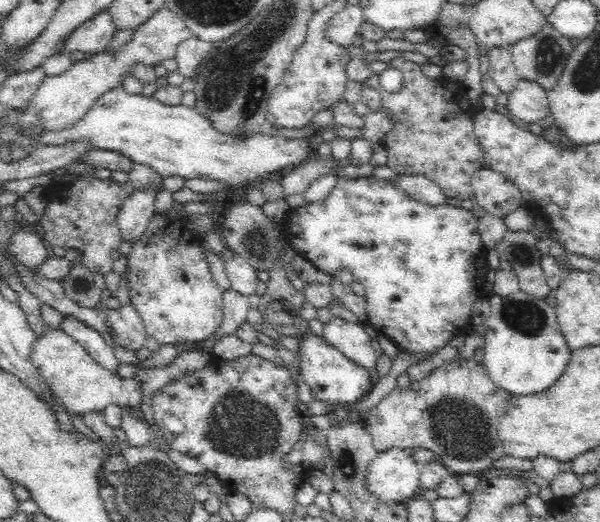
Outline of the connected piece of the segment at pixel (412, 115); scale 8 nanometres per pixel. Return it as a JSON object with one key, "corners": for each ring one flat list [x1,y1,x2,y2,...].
{"corners":[[402,58,390,61,388,68,400,71,404,79,396,92,378,86,382,107,394,113,394,126,382,143,388,156,386,166,402,175,428,177,438,183,448,198,473,200,471,178,485,166,485,161,471,119,473,106,466,105,466,90,443,76,437,80,427,78,420,65]]}

